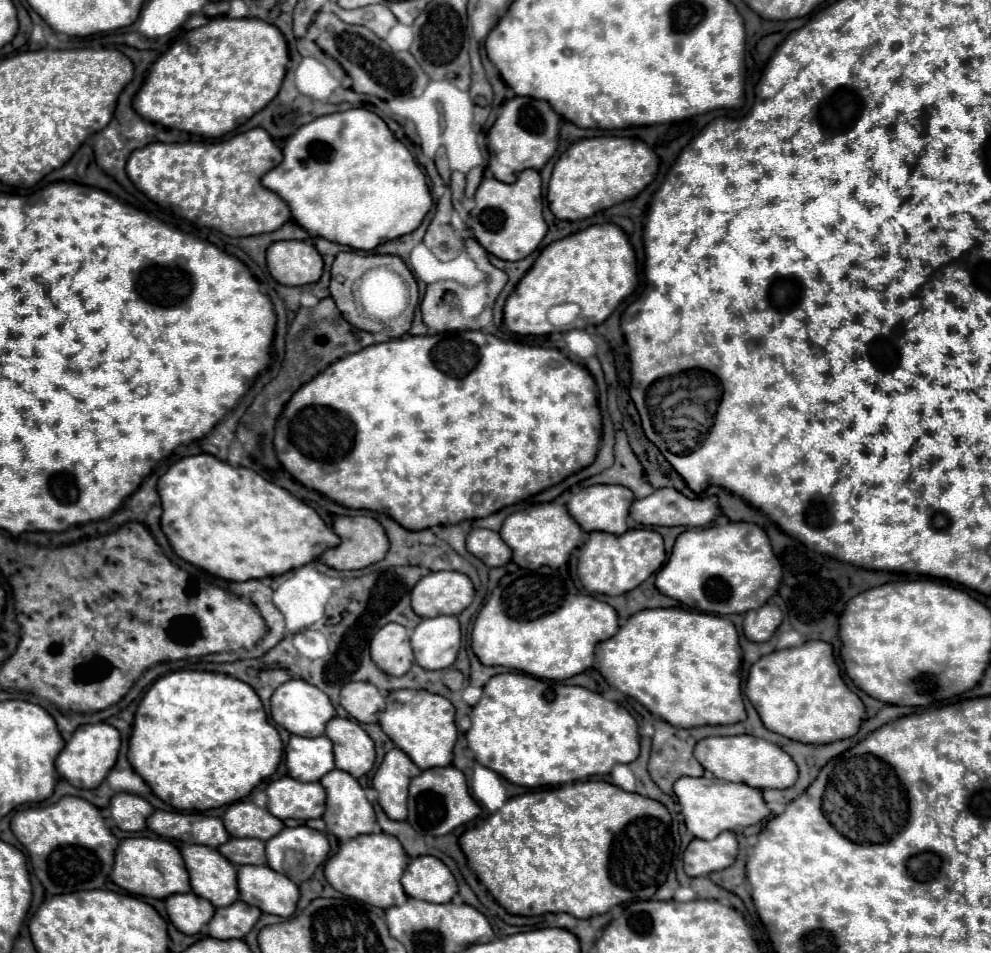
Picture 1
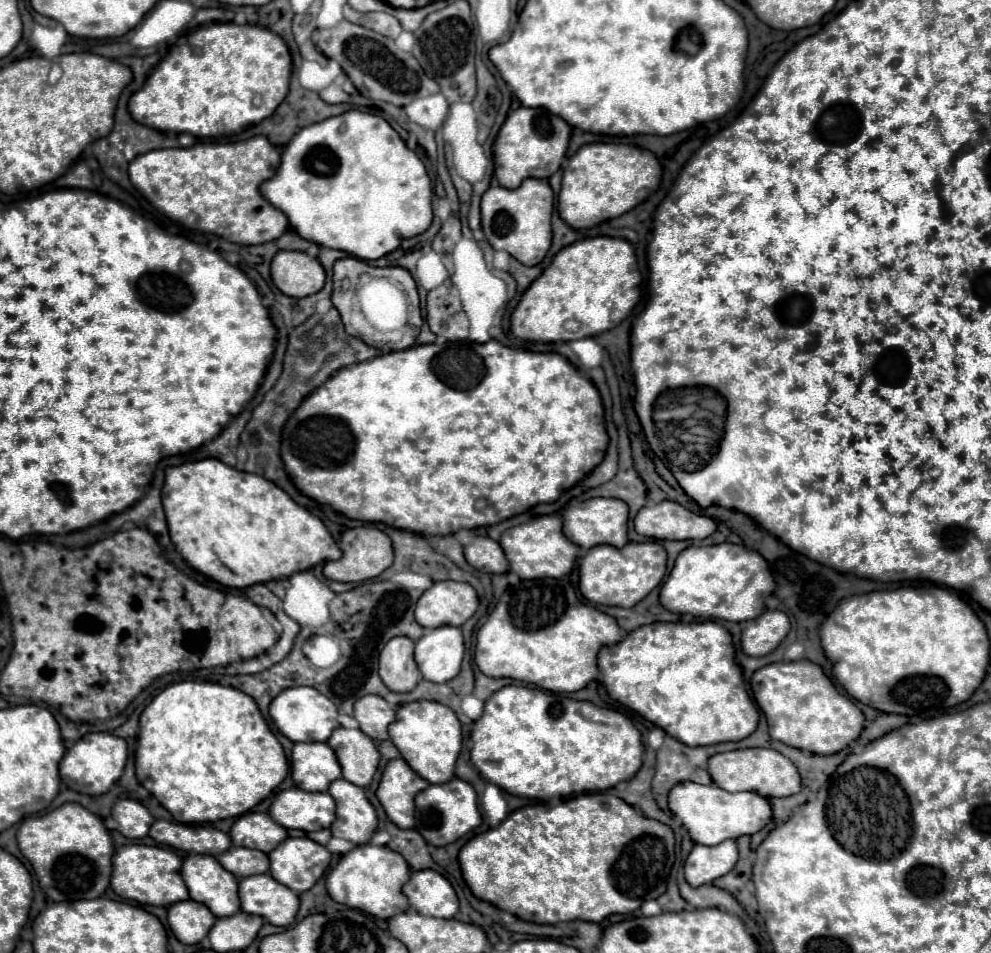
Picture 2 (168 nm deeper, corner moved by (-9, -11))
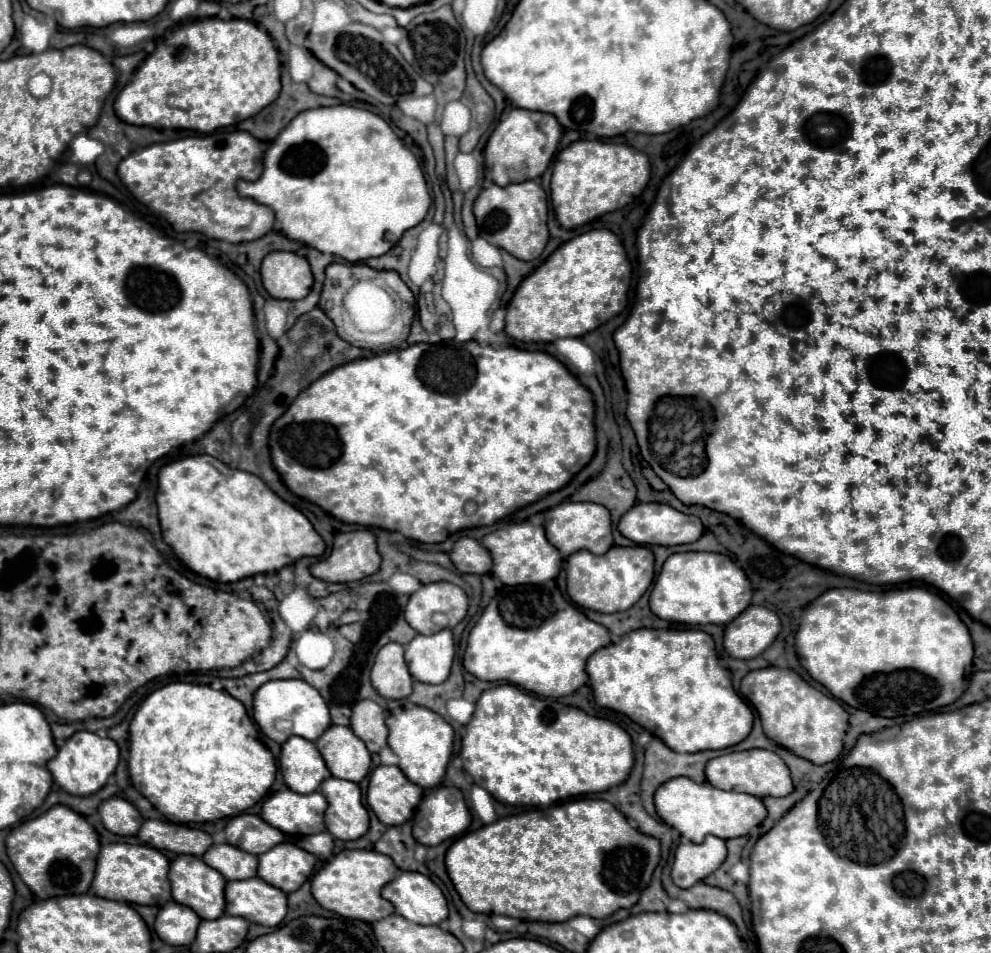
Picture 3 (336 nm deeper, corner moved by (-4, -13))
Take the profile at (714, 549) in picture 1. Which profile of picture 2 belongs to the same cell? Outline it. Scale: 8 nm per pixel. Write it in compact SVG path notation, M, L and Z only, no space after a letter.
M693 545L675 561L675 567L661 587L659 601L673 613L689 613L701 619L749 621L765 611L765 599L775 591L767 559L745 545Z

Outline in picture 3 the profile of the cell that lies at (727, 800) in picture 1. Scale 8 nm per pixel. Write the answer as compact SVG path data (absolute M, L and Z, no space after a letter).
M676 777L660 785L660 789L654 793L654 803L658 817L662 817L670 827L678 829L680 835L690 841L704 841L706 835L716 835L720 839L742 837L766 817L766 807L758 797L738 791L722 791L710 783L700 785L688 777Z

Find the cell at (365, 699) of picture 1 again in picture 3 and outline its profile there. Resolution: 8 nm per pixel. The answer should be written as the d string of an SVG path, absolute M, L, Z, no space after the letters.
M358 701L352 707L352 731L364 741L370 753L380 753L388 747L388 729L384 725L386 711L374 701Z

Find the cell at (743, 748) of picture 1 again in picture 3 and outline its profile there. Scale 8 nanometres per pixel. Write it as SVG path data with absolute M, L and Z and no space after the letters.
M748 749L720 755L712 761L708 761L706 779L708 779L708 783L712 783L718 789L748 793L754 797L766 797L766 795L786 797L794 789L786 763L774 751L766 749Z

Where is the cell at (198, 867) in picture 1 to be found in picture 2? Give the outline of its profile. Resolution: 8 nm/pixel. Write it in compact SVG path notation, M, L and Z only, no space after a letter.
M187 855L181 875L189 895L197 903L205 903L213 915L225 917L241 911L237 877L221 867L211 855Z

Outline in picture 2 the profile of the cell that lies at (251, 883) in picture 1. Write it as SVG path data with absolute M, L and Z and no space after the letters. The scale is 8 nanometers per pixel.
M269 873L251 875L239 881L241 909L259 915L271 925L287 927L295 921L299 911L299 895L289 887L277 883Z

